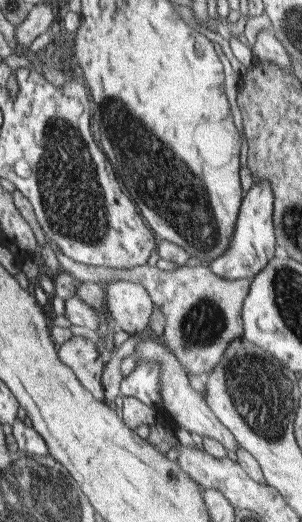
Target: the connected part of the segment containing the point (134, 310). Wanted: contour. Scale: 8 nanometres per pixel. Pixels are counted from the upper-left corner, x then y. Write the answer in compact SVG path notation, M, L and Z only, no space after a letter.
M119 278L107 282L105 288L105 306L117 330L124 330L130 335L143 332L154 310L154 301L146 288Z

